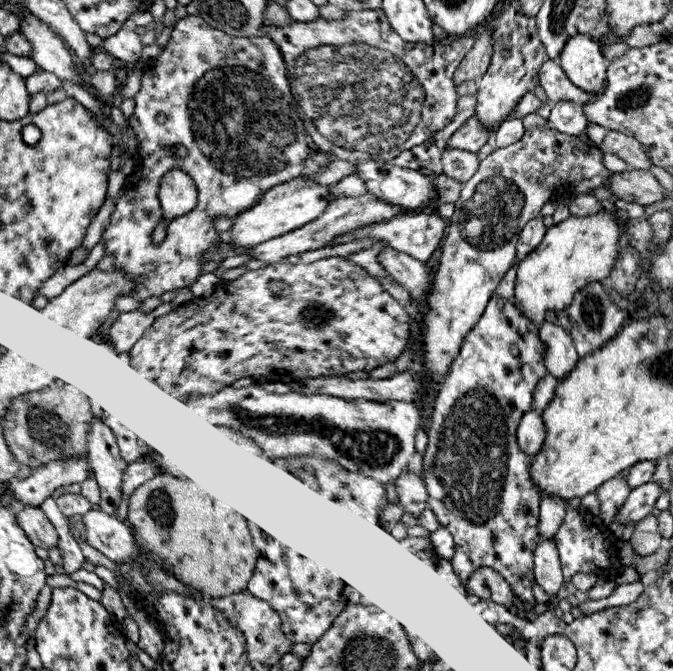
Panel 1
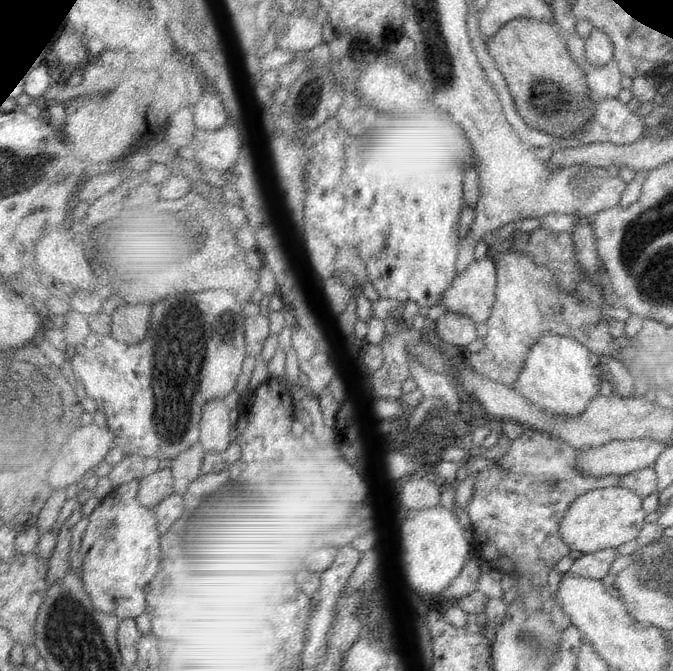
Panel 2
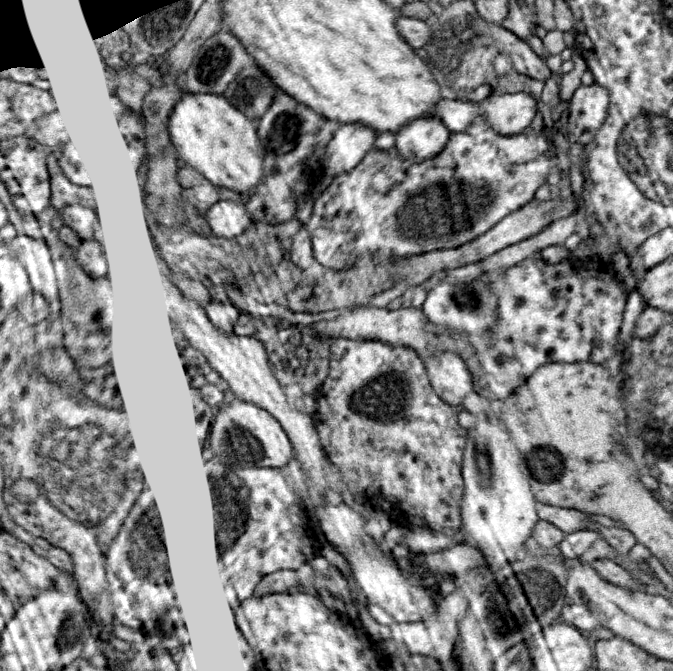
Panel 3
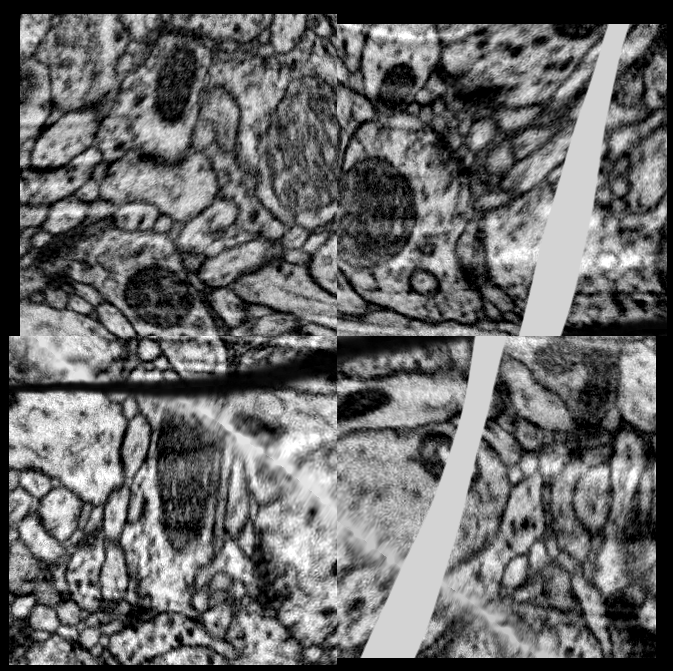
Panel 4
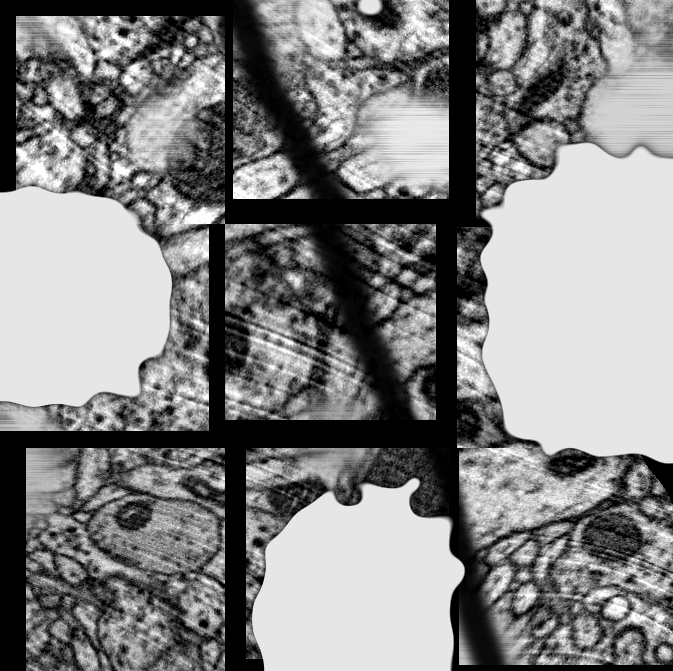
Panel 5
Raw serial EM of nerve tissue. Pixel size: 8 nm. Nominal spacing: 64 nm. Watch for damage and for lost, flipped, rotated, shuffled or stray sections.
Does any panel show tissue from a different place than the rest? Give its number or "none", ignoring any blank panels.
2

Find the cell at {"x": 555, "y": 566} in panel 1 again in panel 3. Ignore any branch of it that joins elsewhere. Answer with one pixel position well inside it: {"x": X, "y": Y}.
{"x": 511, "y": 113}

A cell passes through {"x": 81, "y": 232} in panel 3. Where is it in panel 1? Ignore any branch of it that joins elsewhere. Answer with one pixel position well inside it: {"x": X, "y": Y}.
{"x": 568, "y": 119}

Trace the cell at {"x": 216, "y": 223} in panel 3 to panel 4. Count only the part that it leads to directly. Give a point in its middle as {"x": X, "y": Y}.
{"x": 112, "y": 318}

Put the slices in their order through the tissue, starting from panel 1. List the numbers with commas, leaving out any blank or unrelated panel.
1, 5, 4, 3

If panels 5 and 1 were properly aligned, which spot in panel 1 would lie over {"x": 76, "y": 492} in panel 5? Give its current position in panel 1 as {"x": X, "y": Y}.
{"x": 99, "y": 481}

